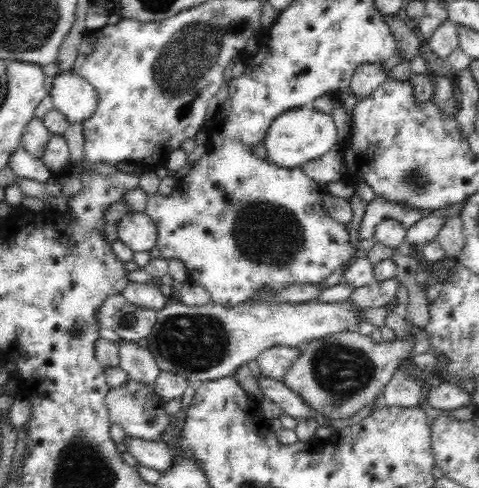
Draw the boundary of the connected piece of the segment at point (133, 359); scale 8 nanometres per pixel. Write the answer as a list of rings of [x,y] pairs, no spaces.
[[[122,340],[119,346],[119,367],[128,379],[142,383],[155,383],[159,368],[148,349],[143,349],[138,342]]]

